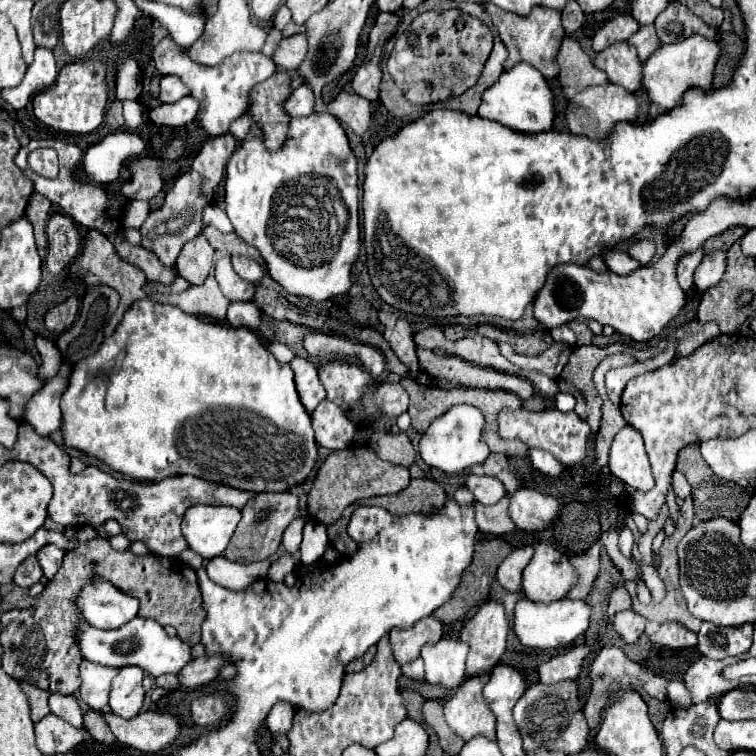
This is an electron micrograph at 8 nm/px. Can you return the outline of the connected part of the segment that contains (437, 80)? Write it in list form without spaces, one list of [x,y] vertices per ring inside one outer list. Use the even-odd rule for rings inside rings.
[[[422,12],[396,36],[388,70],[408,100],[416,104],[426,104],[426,100],[444,102],[476,84],[492,52],[492,44],[494,36],[490,28],[466,12]]]

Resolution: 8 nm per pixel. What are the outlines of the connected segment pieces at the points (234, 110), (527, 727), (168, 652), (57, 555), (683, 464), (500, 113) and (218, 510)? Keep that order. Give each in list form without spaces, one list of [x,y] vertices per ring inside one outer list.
[[[168,34],[158,46],[156,46],[156,66],[162,74],[176,74],[180,80],[190,88],[192,96],[200,100],[200,112],[196,116],[196,122],[210,134],[210,136],[222,136],[228,132],[230,124],[246,112],[248,106],[248,90],[252,90],[256,84],[264,82],[268,76],[276,72],[274,62],[256,52],[234,52],[232,56],[224,58],[218,66],[204,66],[194,62],[184,46],[178,46],[172,36]]]
[[[576,680],[560,682],[560,684],[532,684],[520,696],[514,706],[514,720],[524,740],[524,750],[534,752],[538,748],[546,750],[562,750],[564,754],[582,752],[588,744],[588,724],[584,716],[584,706],[578,698]]]
[[[134,618],[132,622],[124,624],[118,630],[98,630],[92,626],[84,626],[80,636],[80,650],[86,660],[98,662],[104,666],[138,666],[144,672],[152,674],[154,678],[162,674],[178,674],[190,660],[192,660],[192,648],[190,644],[184,644],[178,636],[168,636],[156,620],[146,620],[146,618]]]
[[[50,544],[50,546],[44,546],[44,548],[36,554],[36,558],[38,558],[40,566],[42,566],[44,578],[52,580],[52,578],[54,578],[54,574],[58,572],[60,564],[62,564],[64,552],[62,552],[60,548],[56,548],[56,546],[52,546],[52,544]]]
[[[690,444],[684,446],[684,450],[678,454],[678,464],[676,468],[686,476],[686,480],[692,486],[692,498],[694,498],[694,510],[696,516],[700,520],[712,520],[712,518],[732,518],[738,520],[740,512],[744,512],[744,508],[748,506],[748,500],[752,498],[752,492],[748,492],[746,488],[738,488],[738,484],[732,482],[722,482],[710,468],[708,464],[704,464],[704,458],[700,456],[700,446],[698,444]]]
[[[516,64],[512,70],[504,72],[494,86],[488,88],[482,96],[482,104],[478,110],[478,116],[500,122],[502,126],[522,132],[522,134],[540,134],[550,132],[556,116],[554,108],[554,94],[546,82],[546,78],[532,68],[532,64]]]
[[[198,504],[188,508],[182,520],[182,534],[188,546],[204,560],[220,556],[240,522],[240,510],[228,506]]]

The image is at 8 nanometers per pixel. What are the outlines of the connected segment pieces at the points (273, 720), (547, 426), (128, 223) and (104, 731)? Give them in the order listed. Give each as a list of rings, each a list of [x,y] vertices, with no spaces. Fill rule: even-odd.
[[[276,704],[272,706],[272,712],[268,716],[268,726],[272,732],[282,732],[286,734],[288,728],[290,728],[290,722],[292,722],[292,716],[294,716],[294,708],[290,708],[290,704]]]
[[[504,408],[504,412],[500,412],[498,416],[498,434],[500,438],[520,438],[524,444],[532,448],[550,452],[564,466],[574,466],[580,464],[586,456],[590,428],[588,424],[584,424],[584,420],[580,420],[580,416],[576,416],[576,412],[560,412],[556,408],[542,412],[530,412],[526,408]]]
[[[132,200],[128,204],[126,212],[124,212],[124,226],[126,228],[140,228],[144,224],[148,212],[150,212],[148,202],[144,202],[144,200]]]
[[[98,710],[84,712],[84,728],[92,734],[94,740],[98,740],[102,744],[114,744],[116,742],[116,738],[112,736],[102,712],[98,712]]]

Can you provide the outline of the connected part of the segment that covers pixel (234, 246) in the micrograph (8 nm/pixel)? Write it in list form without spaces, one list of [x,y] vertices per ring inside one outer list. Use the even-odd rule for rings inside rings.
[[[204,226],[202,232],[204,232],[206,240],[212,244],[214,250],[226,252],[226,254],[230,254],[230,256],[250,256],[250,258],[254,258],[256,262],[260,262],[260,264],[264,266],[264,262],[262,262],[262,258],[260,258],[258,250],[252,248],[252,246],[248,246],[248,244],[246,244],[244,240],[240,240],[236,234],[224,234],[224,232],[220,232],[218,228],[212,228],[212,226]]]

